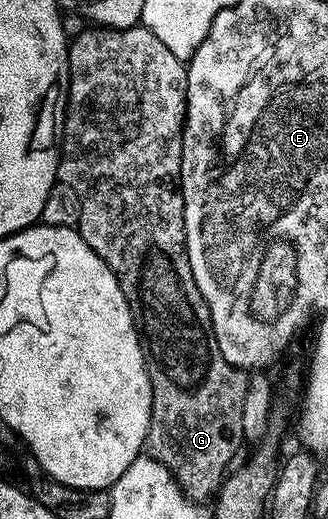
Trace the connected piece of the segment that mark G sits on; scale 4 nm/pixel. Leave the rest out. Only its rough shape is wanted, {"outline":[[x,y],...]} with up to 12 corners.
{"outline":[[69,42],[58,181],[134,316],[146,449],[205,502],[240,445],[186,250],[187,66]]}

